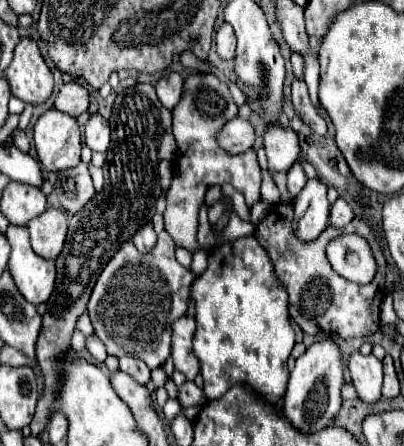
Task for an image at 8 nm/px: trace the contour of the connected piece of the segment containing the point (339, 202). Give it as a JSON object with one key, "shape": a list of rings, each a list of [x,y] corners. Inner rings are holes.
{"shape":[[[342,197],[336,199],[336,203],[330,209],[330,225],[334,223],[334,227],[344,227],[346,223],[350,223],[354,219],[354,211]]]}

